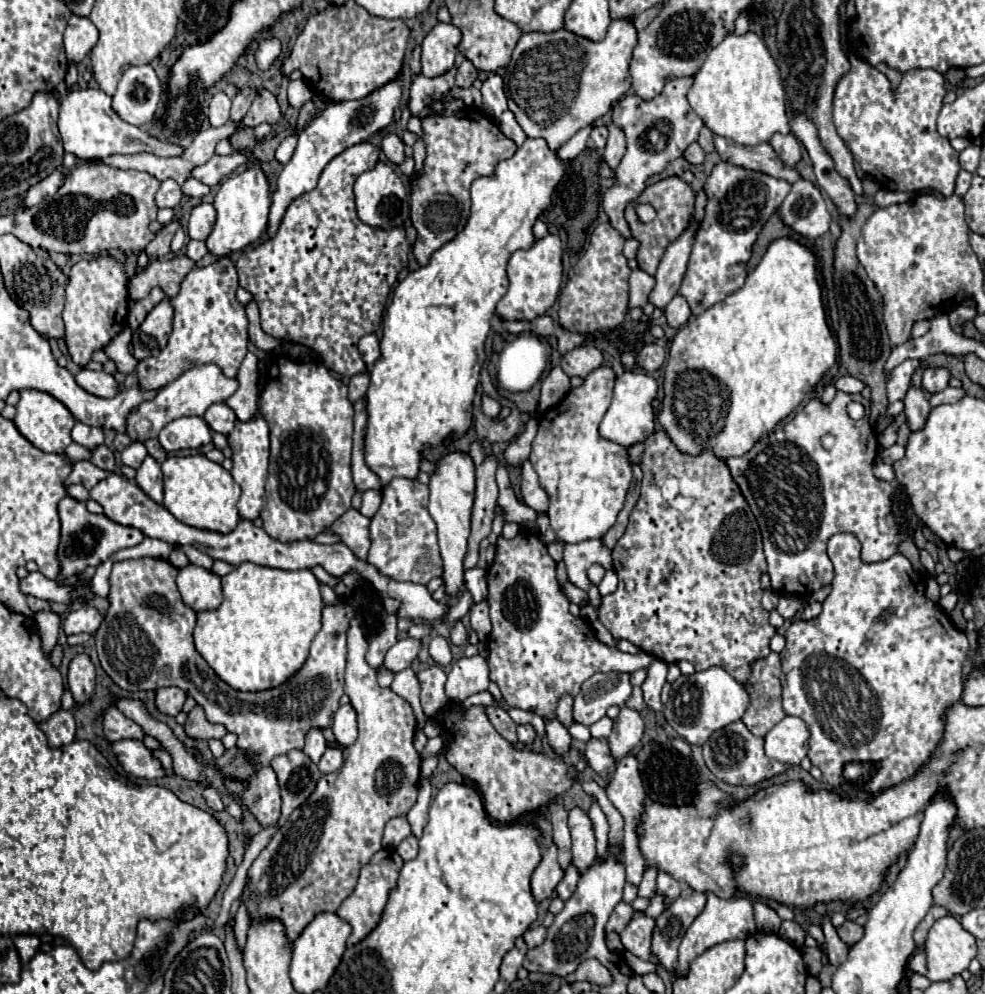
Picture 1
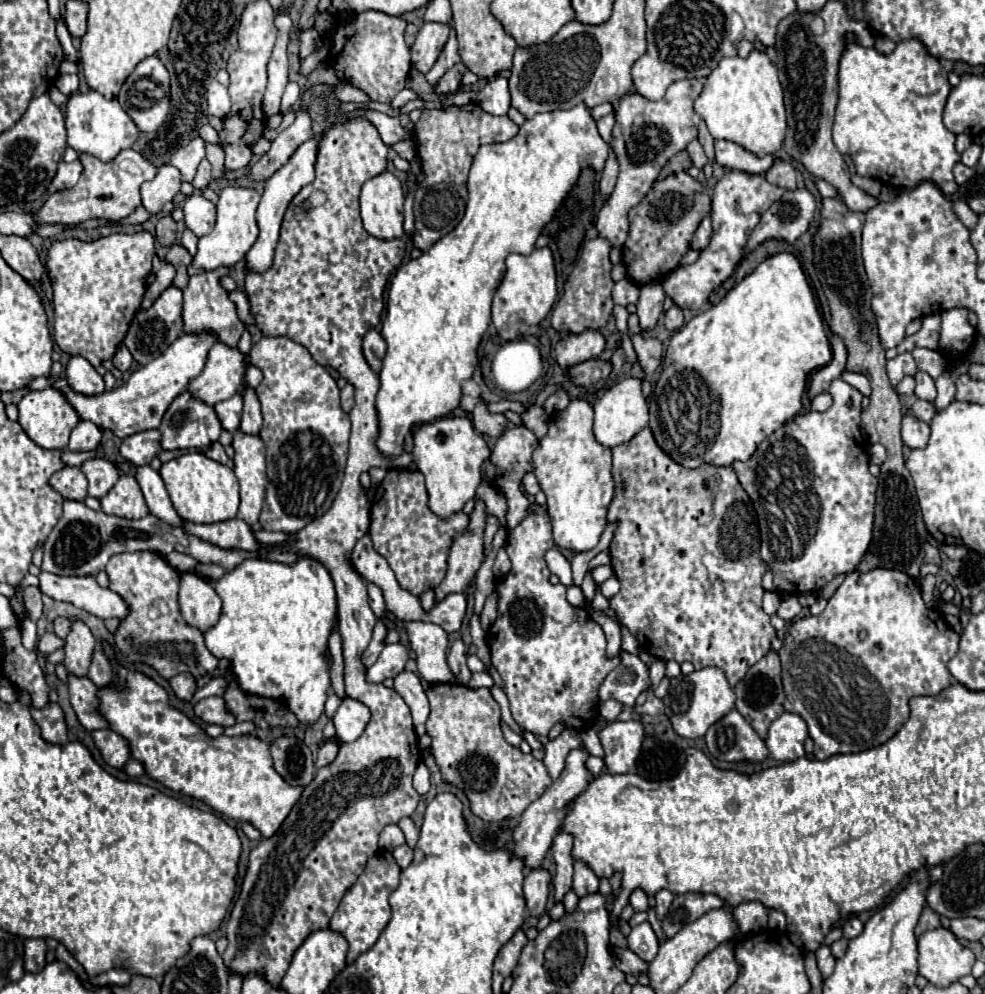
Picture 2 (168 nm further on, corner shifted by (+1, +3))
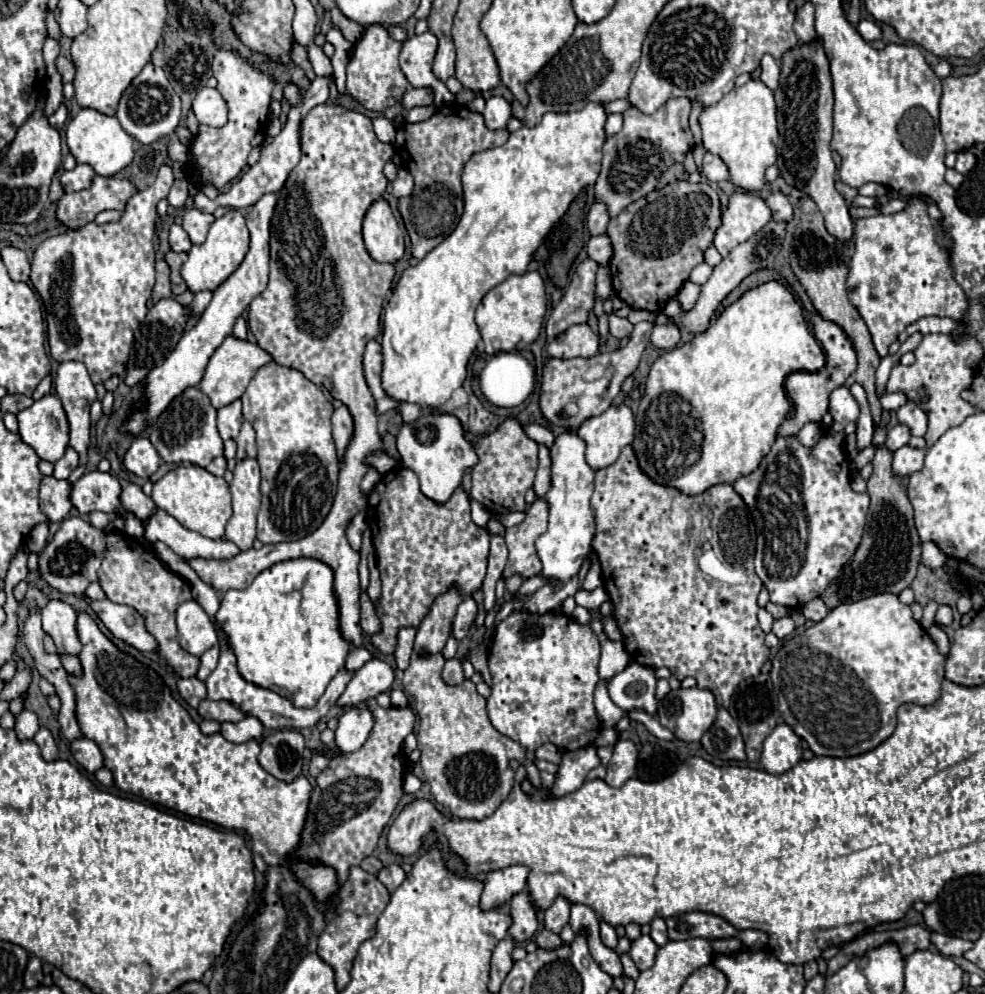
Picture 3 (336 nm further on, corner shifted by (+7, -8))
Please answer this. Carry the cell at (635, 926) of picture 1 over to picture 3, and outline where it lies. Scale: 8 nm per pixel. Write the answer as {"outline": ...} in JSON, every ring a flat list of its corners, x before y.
{"outline":[[640,935,636,941,632,941,632,949,628,951,628,955,636,963,636,967,640,971,644,971,644,969,652,967,656,951,658,951,658,945,648,935]]}

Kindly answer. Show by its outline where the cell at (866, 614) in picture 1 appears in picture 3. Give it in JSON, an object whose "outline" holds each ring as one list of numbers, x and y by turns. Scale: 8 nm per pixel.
{"outline":[[878,593,874,597,866,597,866,599,860,599,860,601,854,601,854,603,834,607,820,623,814,623,806,631,786,639,782,649,778,651,778,655,772,659,770,677,772,677,774,689,778,693,780,715,784,719,784,723,790,725,796,731,796,735,800,735,808,743,808,747,812,749,814,755,818,755,818,757,856,757,856,755,864,755,864,753,872,751,874,747,878,747,882,741,886,741,894,733,896,711,902,703,932,705,940,697,940,685,942,685,942,679,944,679,944,663,946,663,946,657,938,651,936,643,930,639,930,635,914,619,910,607,900,603,898,595,894,595,894,593]]}

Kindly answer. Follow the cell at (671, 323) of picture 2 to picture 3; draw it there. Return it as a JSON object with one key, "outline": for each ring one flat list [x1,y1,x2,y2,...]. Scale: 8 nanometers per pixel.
{"outline":[[672,323,654,325,650,341,660,349,672,349,672,347,676,347,680,343,680,329,676,325,672,325]]}

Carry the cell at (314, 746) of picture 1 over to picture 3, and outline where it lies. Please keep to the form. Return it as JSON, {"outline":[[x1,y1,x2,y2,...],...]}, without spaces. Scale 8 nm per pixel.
{"outline":[[302,557,302,559,290,559,290,561,276,563,276,565,268,567,266,571,262,571,246,589,230,589,230,591,226,591,222,601,220,601,220,609,216,613,216,625,226,635,226,645,230,645,230,649,234,649,234,655,238,659,238,671,246,681,250,681,250,683,254,683,258,687,276,691,278,695,286,697,292,705,298,705,302,709,308,709,310,705,318,703,318,697,322,697,326,685,344,667,346,655,350,651,350,643,342,639,340,629,338,629,338,605,336,605,336,597,334,597,334,589,332,589,332,569,328,565,324,565,322,561,316,561,316,559,304,559]]}

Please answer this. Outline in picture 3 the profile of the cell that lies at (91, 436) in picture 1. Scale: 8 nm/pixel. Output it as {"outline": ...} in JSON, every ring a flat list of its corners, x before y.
{"outline":[[68,447,66,453,64,453,64,457,54,463,54,477,56,477,56,479,68,479,70,473,78,467,78,457,80,457,80,455,76,453,76,449]]}

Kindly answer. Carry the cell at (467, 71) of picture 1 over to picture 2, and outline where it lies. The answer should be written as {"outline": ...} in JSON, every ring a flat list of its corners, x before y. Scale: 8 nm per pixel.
{"outline":[[462,62,456,64,456,66,452,66,452,68,436,82,434,90,436,90,438,94,448,94,448,92,458,90,458,88,460,88,460,78,462,78,464,72,466,72,466,66,464,66]]}

